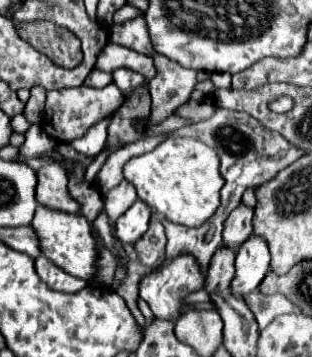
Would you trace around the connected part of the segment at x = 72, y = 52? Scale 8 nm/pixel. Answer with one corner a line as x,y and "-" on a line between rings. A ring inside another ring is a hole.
48,20
26,22
18,24
18,34
62,68
74,68
82,62
80,40
62,26
56,26

